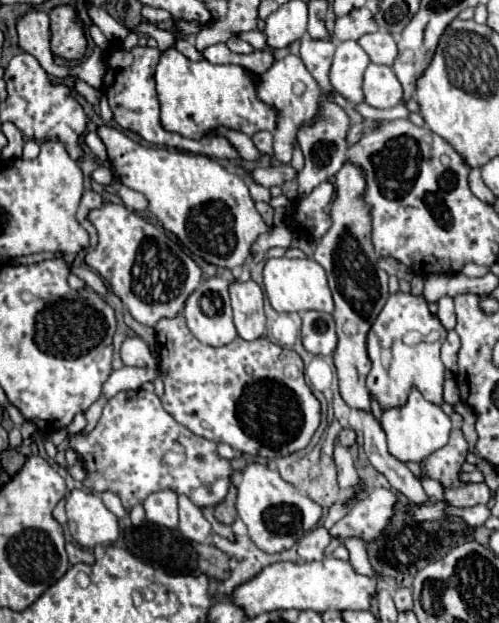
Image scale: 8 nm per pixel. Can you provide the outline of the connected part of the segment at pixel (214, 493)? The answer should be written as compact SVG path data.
M123 391L111 397L105 407L103 415L97 421L95 429L89 435L77 433L71 437L71 447L83 457L83 465L87 471L87 479L83 485L91 491L113 491L123 501L123 507L129 511L133 505L143 503L149 493L161 489L173 489L179 495L187 495L199 507L215 507L219 501L225 499L229 481L231 481L231 465L227 459L219 457L217 443L193 435L187 427L179 425L161 405L159 397L149 391Z

